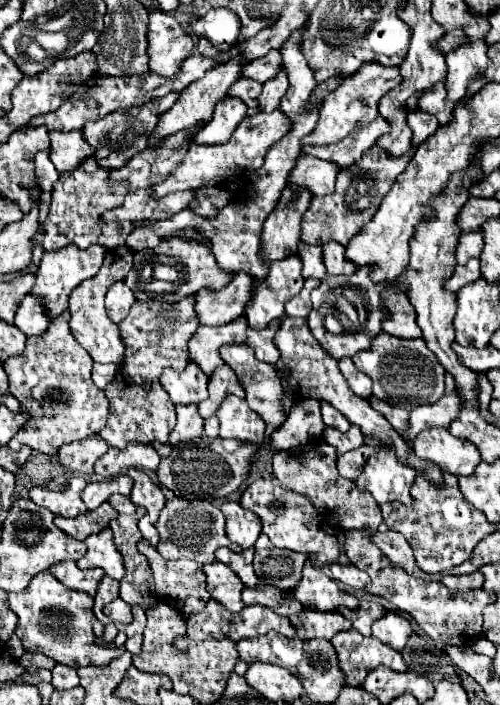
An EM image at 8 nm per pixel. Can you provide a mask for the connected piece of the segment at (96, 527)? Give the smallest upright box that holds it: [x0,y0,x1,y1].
[54,502,116,540]

